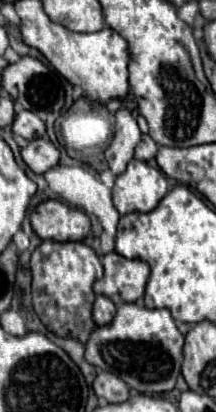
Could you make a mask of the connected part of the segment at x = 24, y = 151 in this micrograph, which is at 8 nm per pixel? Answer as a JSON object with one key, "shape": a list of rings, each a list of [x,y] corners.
{"shape":[[[37,138],[31,140],[25,148],[21,148],[21,156],[25,160],[25,164],[35,172],[35,174],[45,174],[49,168],[59,164],[59,148],[45,140],[45,138]]]}

